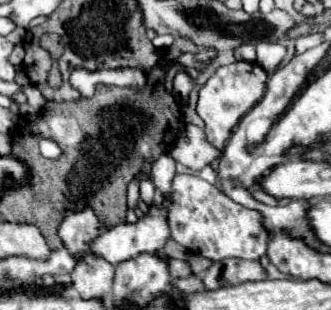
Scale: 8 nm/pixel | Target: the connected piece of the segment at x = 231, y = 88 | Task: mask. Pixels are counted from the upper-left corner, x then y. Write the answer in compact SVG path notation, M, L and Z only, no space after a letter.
M243 60L217 68L215 74L205 82L205 86L199 90L197 114L205 122L207 140L215 148L223 150L223 144L229 140L235 124L263 98L265 82L267 82L267 72L257 62L243 62Z

